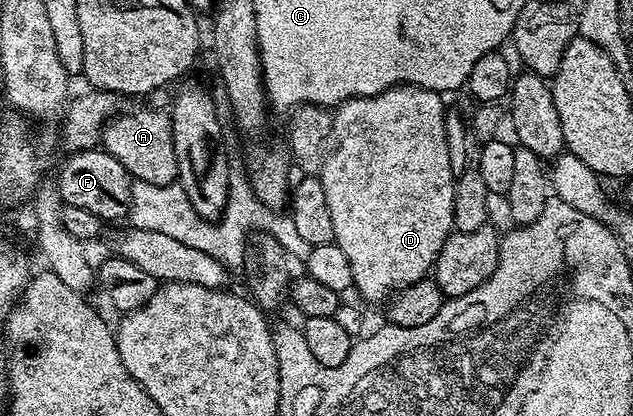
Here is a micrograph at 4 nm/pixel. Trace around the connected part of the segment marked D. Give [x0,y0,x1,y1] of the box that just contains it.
[319,84,455,303]

